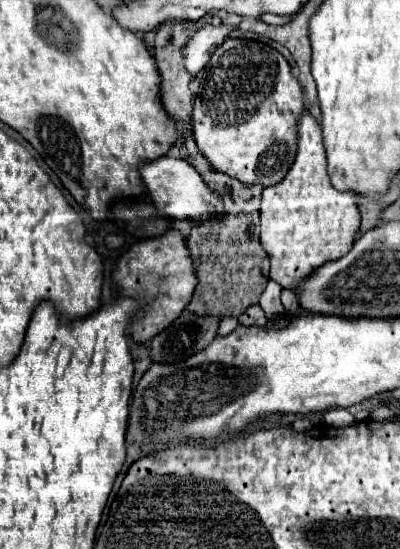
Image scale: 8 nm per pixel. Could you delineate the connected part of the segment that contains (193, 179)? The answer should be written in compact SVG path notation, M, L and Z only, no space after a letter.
M159 157L153 161L143 161L139 165L141 179L147 189L147 197L151 205L169 217L175 219L207 219L207 215L225 213L221 199L203 183L201 175L185 161L185 159L173 159L173 157Z

